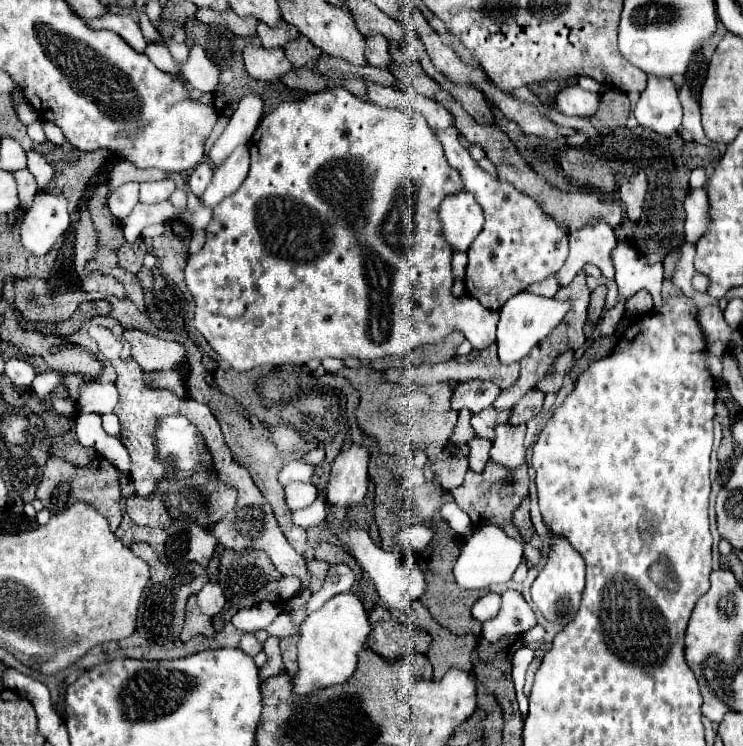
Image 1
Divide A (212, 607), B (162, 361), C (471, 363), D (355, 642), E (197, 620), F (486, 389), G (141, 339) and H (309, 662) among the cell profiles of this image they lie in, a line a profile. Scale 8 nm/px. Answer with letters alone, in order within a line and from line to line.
A
B G
C
D H
E
F

